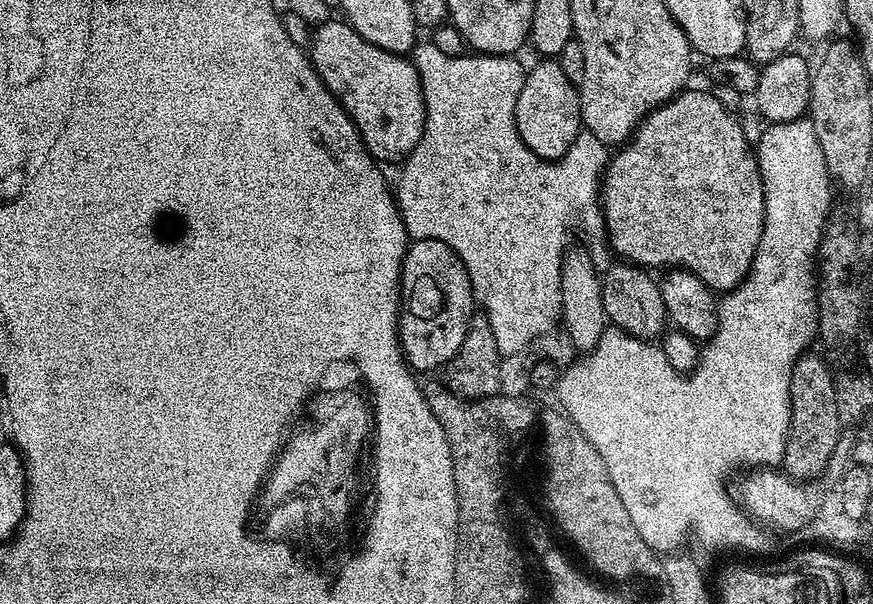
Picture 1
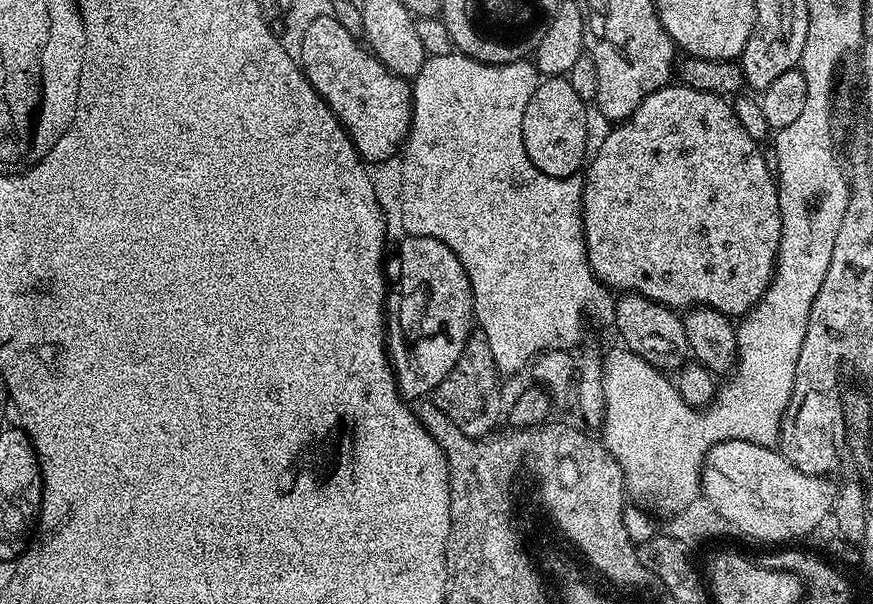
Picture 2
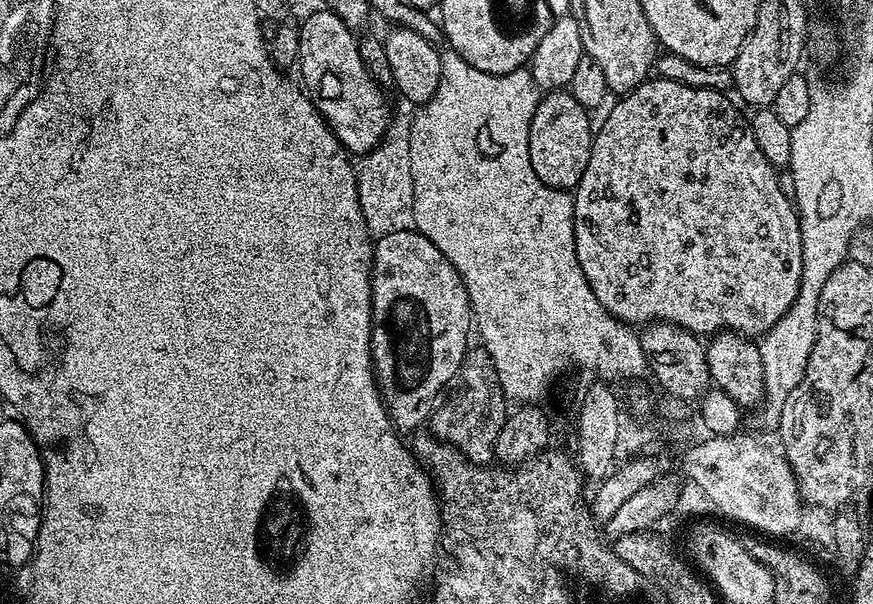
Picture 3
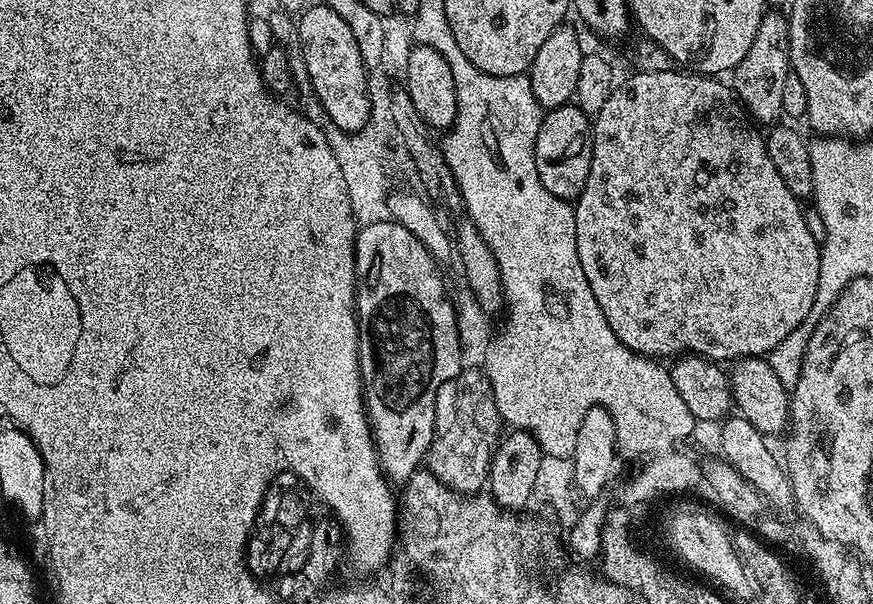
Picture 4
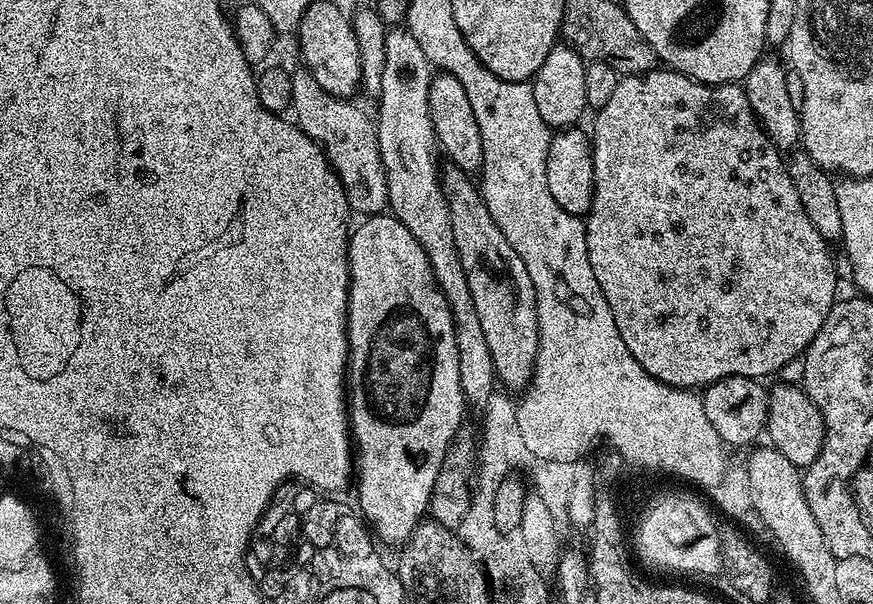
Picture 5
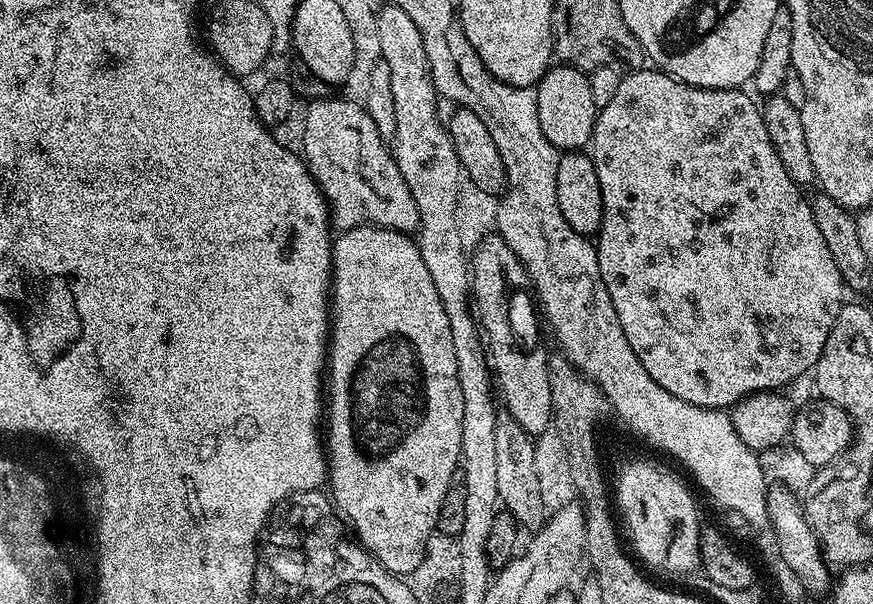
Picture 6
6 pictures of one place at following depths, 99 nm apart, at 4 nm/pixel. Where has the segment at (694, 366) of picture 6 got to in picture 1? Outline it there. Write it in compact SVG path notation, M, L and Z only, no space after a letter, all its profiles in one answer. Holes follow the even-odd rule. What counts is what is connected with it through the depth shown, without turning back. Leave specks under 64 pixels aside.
M685 90L679 92L672 100L668 100L661 108L655 108L646 117L632 134L631 140L627 141L619 149L620 152L611 157L607 168L604 169L602 177L602 187L600 190L600 203L604 213L604 230L606 240L612 243L612 248L617 252L621 261L629 264L639 264L645 270L675 270L684 268L687 272L692 272L706 286L717 294L731 292L748 277L748 272L752 268L752 259L758 250L758 242L762 238L764 229L764 183L760 177L760 167L756 161L756 153L753 145L748 144L748 136L744 133L742 125L736 121L737 117L733 112L726 109L712 96L711 91L691 92Z

